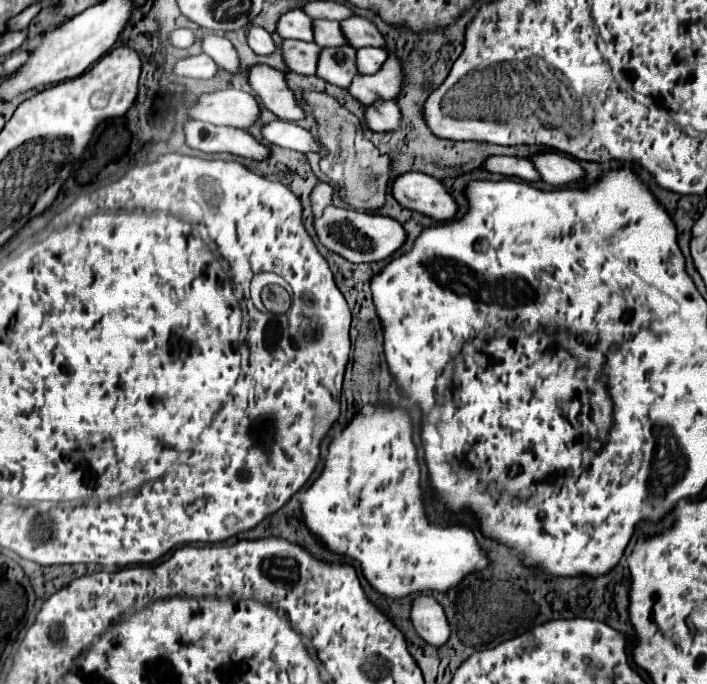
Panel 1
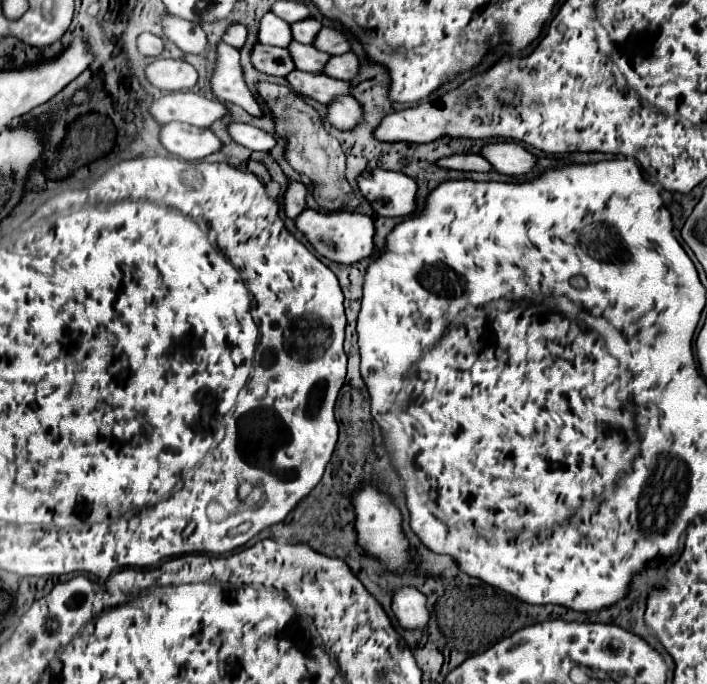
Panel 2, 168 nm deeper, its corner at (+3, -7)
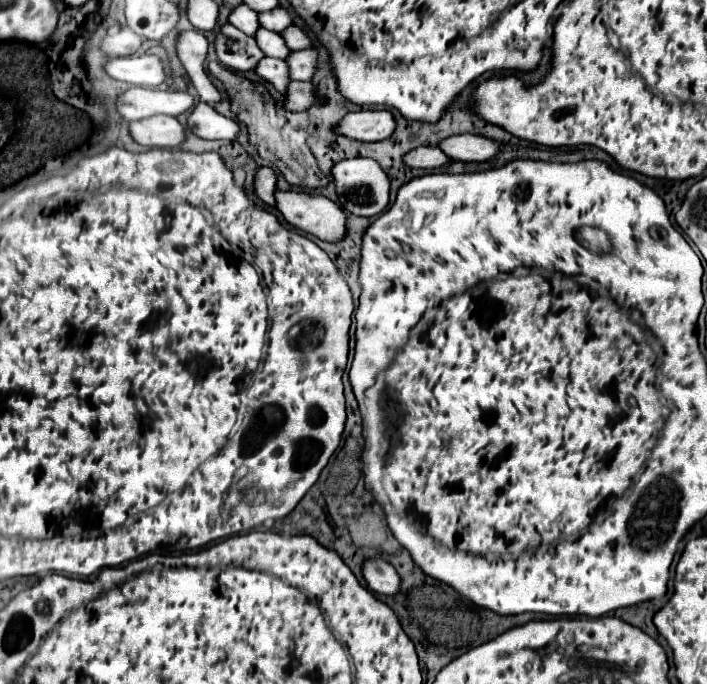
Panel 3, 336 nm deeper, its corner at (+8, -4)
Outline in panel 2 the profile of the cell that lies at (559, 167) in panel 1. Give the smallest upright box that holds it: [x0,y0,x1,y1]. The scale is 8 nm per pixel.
[479,143,535,175]

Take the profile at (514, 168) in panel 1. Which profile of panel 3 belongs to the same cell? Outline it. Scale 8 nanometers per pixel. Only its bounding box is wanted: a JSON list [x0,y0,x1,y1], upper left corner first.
[404,146,452,168]

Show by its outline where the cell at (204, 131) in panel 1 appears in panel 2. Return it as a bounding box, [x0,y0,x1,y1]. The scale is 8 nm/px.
[159,123,219,161]

